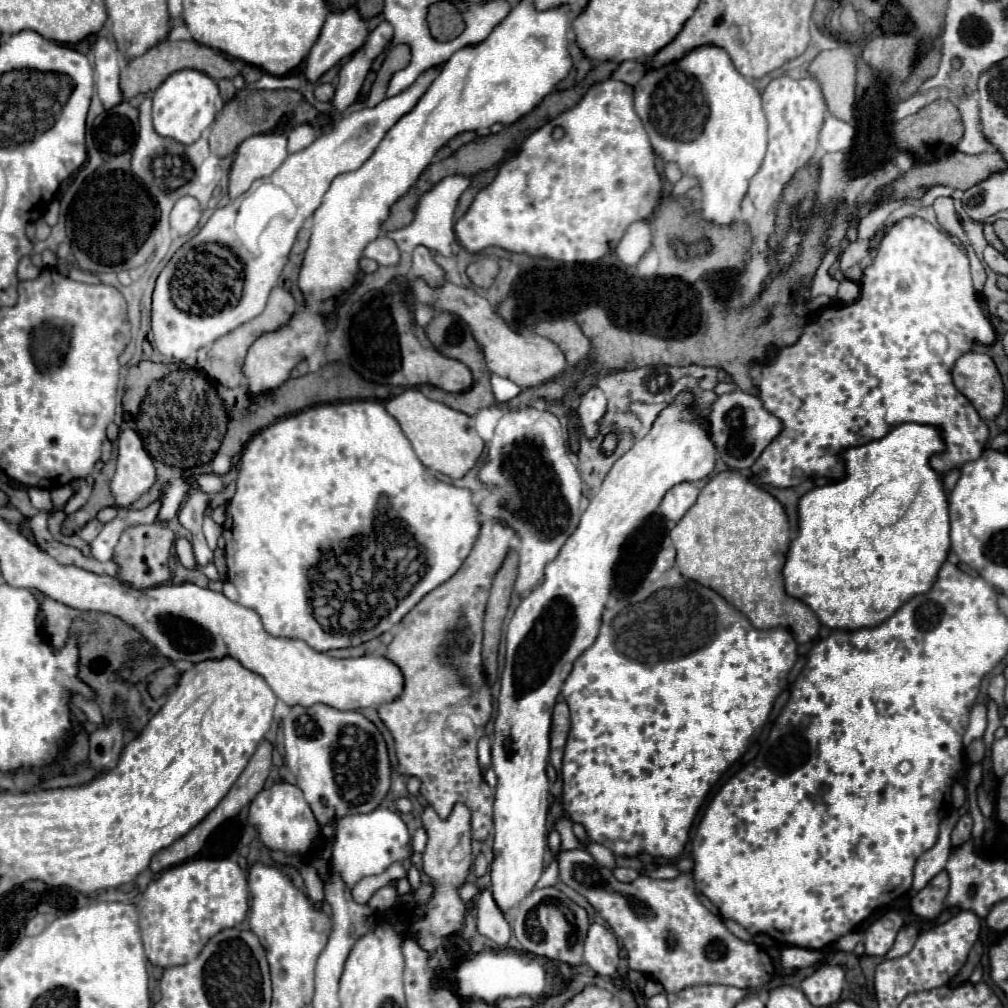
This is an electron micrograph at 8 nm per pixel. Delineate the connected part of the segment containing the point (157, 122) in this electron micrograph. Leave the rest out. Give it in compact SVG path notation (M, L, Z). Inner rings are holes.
M181 69L169 75L153 95L153 125L163 137L173 137L185 145L197 141L215 121L219 101L217 83L197 69Z

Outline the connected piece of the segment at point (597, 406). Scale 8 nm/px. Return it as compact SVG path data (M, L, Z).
M595 385L591 387L579 403L579 417L581 417L581 425L587 433L587 437L595 437L597 435L597 421L601 419L601 415L607 409L607 399L605 393Z

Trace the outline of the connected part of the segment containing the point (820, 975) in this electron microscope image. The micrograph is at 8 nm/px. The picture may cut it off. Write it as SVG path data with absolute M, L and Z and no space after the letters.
M823 965L813 975L803 979L801 991L807 995L813 1007L827 1007L841 999L845 975L837 965Z

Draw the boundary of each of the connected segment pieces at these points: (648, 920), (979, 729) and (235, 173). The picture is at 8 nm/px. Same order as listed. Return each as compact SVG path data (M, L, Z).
M553 829L547 835L547 845L557 859L559 865L559 879L571 887L573 891L587 897L587 901L595 907L595 911L609 923L613 933L617 935L619 943L627 949L629 955L629 967L635 971L641 971L649 975L651 979L659 981L667 993L677 993L685 987L693 985L709 985L709 983L721 983L721 985L733 985L733 987L763 987L773 977L773 963L769 955L755 943L745 943L737 939L729 929L723 925L721 917L713 911L709 911L697 897L693 873L681 873L675 879L651 879L651 877L639 877L633 883L619 883L613 877L613 871L599 865L589 851L585 849L561 849L561 837Z
M983 703L973 705L969 717L969 725L963 738L963 745L968 746L975 737L981 739L987 728L987 707Z
M281 121L273 133L253 135L241 143L229 175L231 197L245 193L255 179L265 175L269 177L269 173L273 173L287 159L287 137L283 131L285 123L287 121Z

